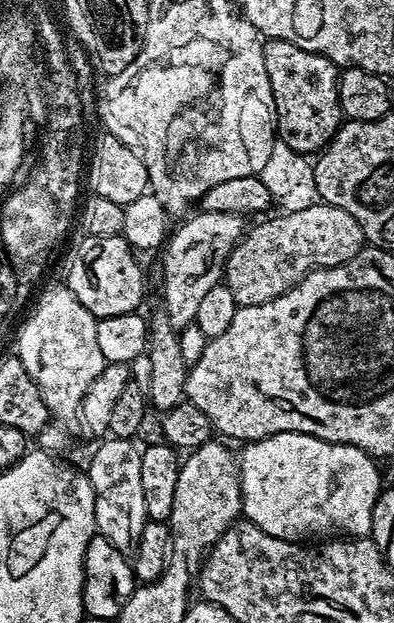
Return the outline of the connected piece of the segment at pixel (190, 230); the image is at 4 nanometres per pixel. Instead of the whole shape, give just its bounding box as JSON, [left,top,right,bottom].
[162,210,244,316]

